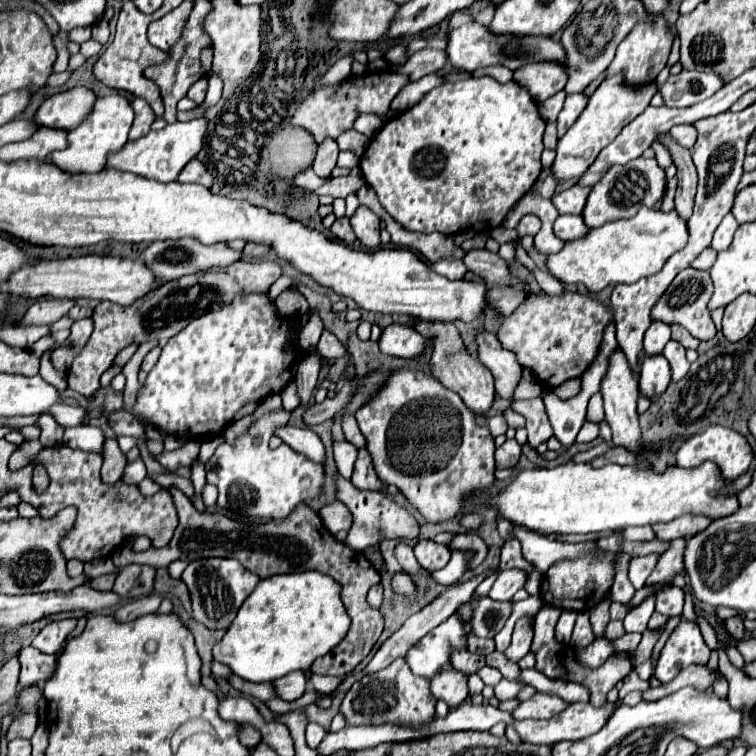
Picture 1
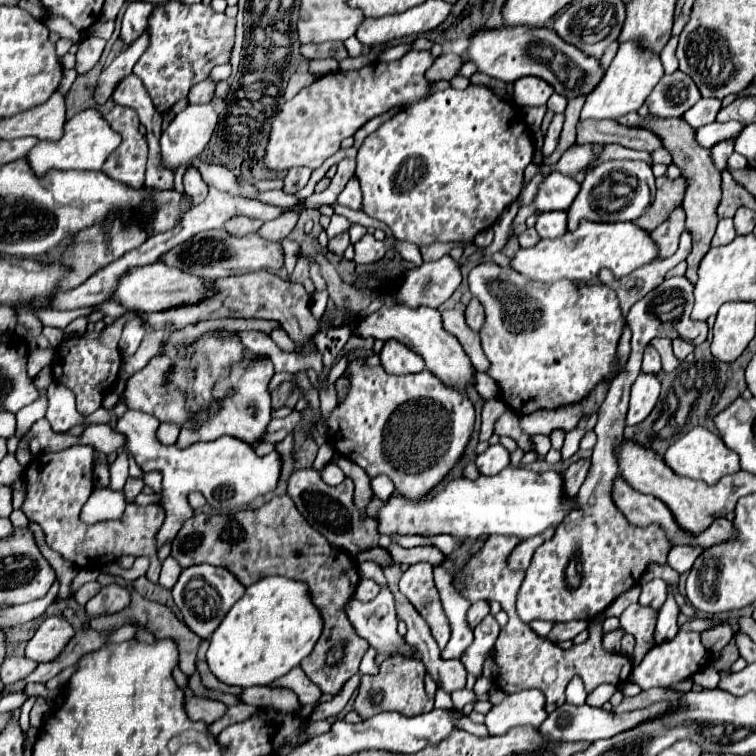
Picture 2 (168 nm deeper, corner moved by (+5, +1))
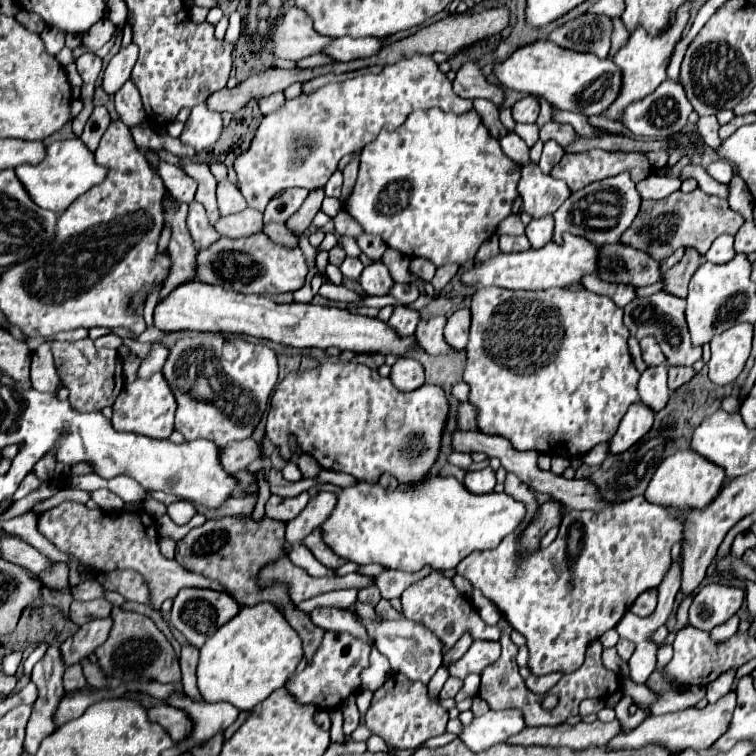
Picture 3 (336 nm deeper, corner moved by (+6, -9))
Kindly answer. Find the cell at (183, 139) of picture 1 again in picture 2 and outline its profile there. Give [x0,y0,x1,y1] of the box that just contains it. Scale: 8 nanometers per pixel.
[158,104,218,172]

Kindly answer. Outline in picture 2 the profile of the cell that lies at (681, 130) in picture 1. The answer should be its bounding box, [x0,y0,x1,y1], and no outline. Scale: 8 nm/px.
[694,122,744,148]

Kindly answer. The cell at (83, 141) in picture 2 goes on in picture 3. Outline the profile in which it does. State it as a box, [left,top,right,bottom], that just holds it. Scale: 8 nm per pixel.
[15,138,107,214]

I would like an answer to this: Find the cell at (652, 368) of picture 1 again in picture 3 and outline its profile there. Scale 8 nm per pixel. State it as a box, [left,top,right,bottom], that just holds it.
[609,404,653,454]

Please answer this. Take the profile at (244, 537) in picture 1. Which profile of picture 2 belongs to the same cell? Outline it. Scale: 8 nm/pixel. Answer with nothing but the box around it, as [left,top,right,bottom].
[170,496,370,696]

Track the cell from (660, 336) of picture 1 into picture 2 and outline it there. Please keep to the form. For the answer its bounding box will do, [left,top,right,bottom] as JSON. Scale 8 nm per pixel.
[642,344,660,374]

